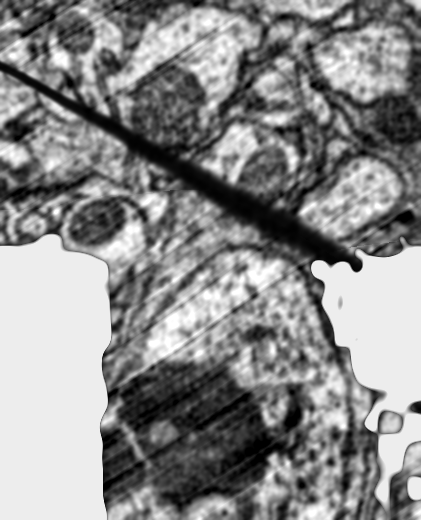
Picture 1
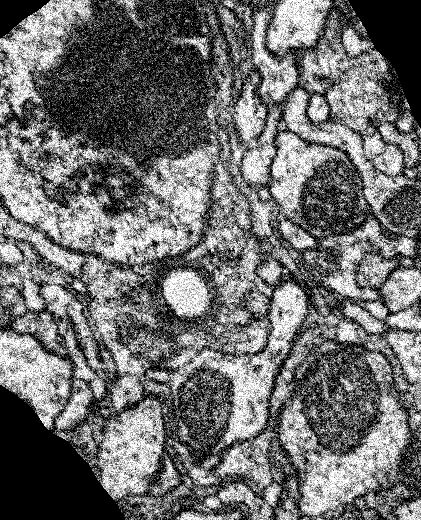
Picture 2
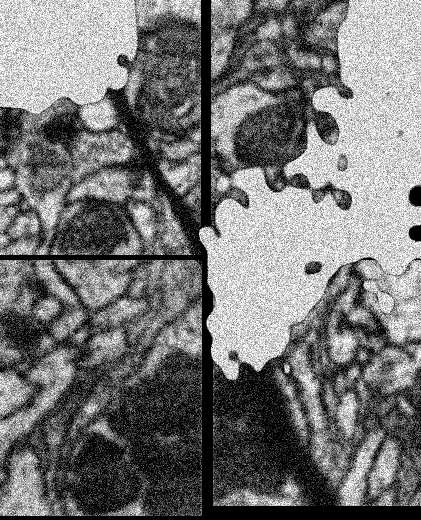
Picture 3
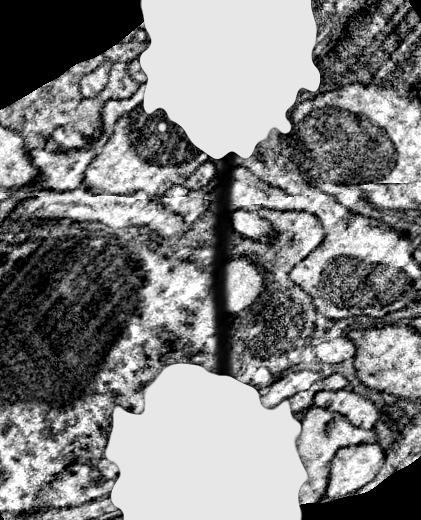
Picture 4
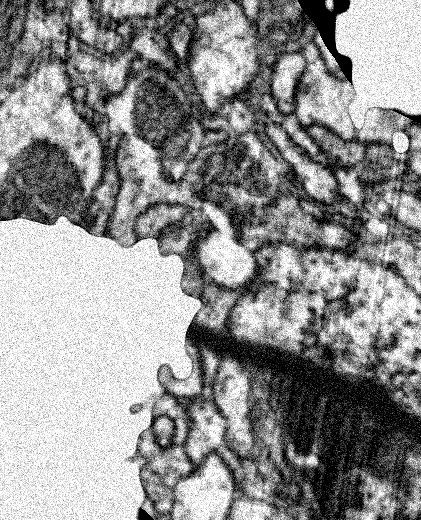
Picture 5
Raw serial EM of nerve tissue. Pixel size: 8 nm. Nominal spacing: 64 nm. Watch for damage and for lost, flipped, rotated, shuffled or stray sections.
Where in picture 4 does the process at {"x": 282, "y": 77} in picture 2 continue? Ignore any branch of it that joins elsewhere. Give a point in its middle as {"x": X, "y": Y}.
{"x": 61, "y": 170}

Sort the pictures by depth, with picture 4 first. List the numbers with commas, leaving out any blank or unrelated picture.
4, 5, 2, 3, 1

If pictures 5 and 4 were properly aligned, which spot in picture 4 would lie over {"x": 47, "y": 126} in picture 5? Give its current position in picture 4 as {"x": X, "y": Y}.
{"x": 399, "y": 170}

